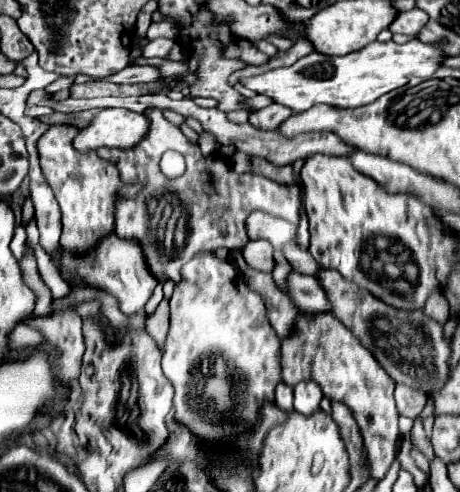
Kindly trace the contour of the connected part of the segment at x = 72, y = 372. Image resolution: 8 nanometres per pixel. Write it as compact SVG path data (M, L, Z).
M70 306L62 312L52 312L48 316L28 316L24 322L38 330L52 346L60 350L58 354L58 372L56 378L70 386L80 376L80 364L84 354L84 336L82 336L82 318L76 308Z

